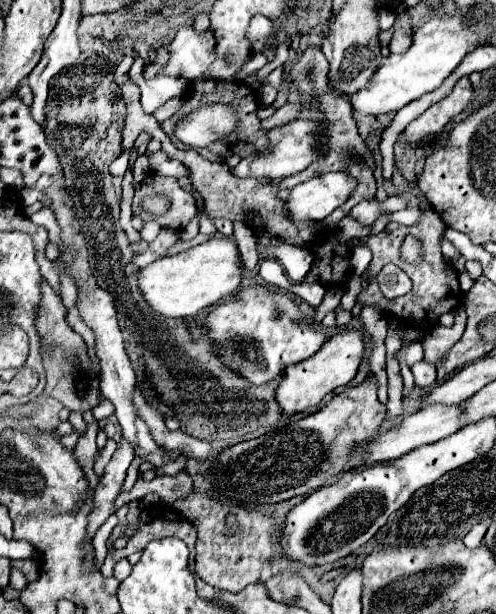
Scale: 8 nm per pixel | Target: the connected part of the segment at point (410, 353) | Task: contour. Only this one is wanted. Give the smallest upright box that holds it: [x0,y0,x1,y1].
[395,342,424,367]

